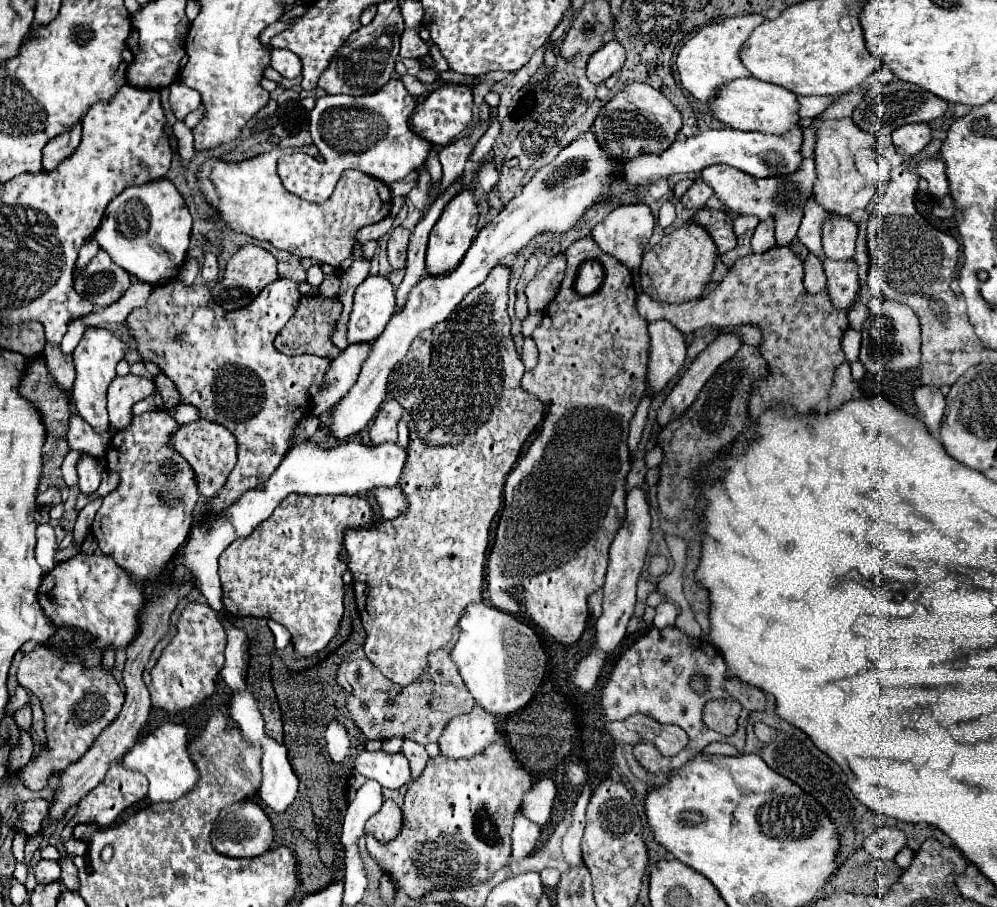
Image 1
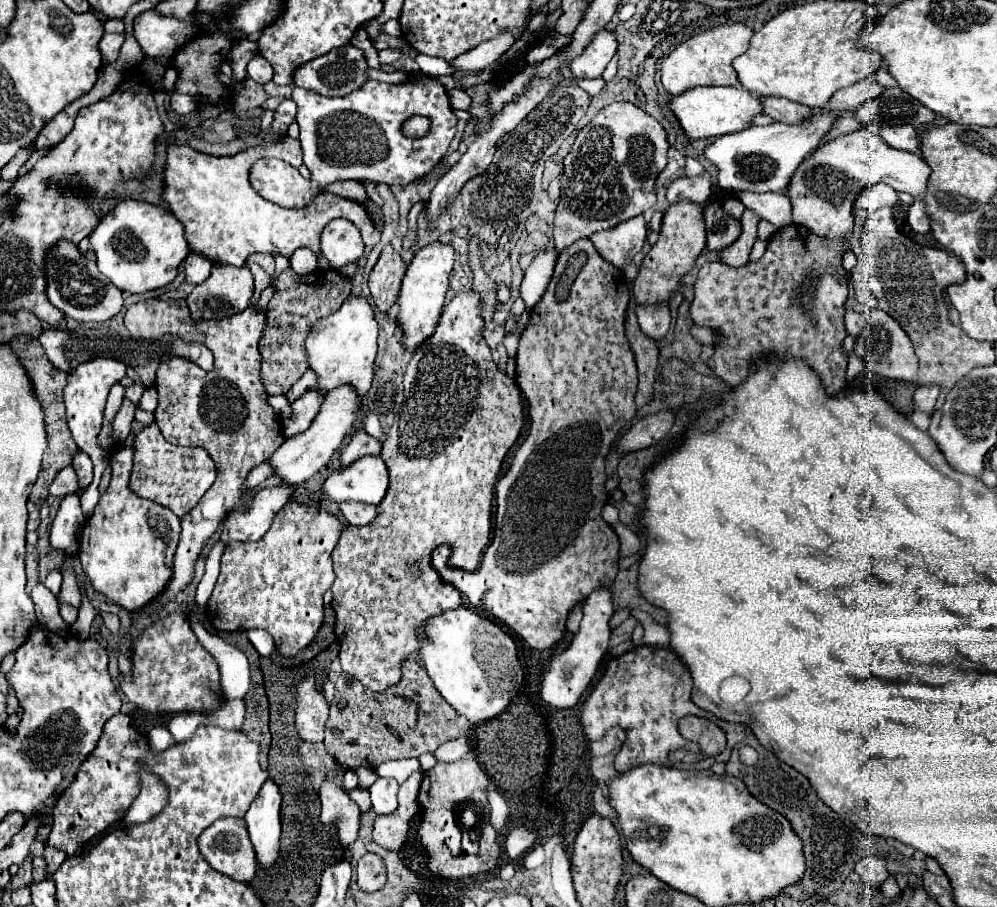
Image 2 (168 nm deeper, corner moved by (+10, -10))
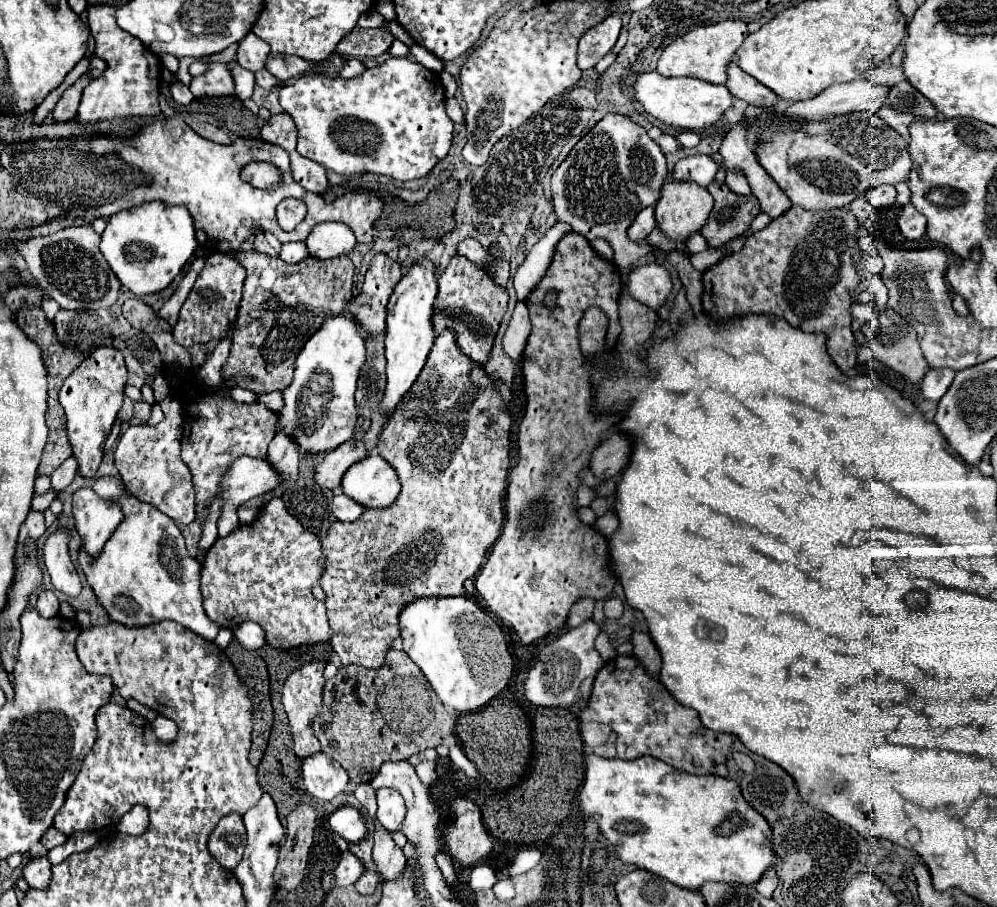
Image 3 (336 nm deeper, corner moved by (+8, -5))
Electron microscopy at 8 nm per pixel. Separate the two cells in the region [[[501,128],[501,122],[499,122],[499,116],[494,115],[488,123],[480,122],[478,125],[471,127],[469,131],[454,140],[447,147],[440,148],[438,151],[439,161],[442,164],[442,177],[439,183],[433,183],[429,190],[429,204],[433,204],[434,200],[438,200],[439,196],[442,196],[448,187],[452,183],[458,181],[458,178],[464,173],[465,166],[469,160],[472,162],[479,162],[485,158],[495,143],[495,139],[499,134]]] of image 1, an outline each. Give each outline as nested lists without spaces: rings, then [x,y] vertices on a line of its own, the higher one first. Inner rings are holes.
[[[494,115],[489,120],[490,126],[488,127],[488,130],[485,131],[485,135],[482,136],[482,138],[475,144],[475,148],[473,150],[473,153],[471,153],[470,160],[472,162],[479,162],[485,158],[489,152],[492,151],[492,148],[495,143],[495,139],[497,139],[497,136],[499,134],[500,128],[501,128],[501,122],[499,122],[499,116]]]
[[[480,122],[447,147],[440,148],[438,157],[442,164],[442,177],[441,181],[433,183],[429,190],[429,204],[433,204],[434,200],[438,200],[452,183],[458,181],[470,160],[475,144],[485,135],[489,126],[489,122]]]

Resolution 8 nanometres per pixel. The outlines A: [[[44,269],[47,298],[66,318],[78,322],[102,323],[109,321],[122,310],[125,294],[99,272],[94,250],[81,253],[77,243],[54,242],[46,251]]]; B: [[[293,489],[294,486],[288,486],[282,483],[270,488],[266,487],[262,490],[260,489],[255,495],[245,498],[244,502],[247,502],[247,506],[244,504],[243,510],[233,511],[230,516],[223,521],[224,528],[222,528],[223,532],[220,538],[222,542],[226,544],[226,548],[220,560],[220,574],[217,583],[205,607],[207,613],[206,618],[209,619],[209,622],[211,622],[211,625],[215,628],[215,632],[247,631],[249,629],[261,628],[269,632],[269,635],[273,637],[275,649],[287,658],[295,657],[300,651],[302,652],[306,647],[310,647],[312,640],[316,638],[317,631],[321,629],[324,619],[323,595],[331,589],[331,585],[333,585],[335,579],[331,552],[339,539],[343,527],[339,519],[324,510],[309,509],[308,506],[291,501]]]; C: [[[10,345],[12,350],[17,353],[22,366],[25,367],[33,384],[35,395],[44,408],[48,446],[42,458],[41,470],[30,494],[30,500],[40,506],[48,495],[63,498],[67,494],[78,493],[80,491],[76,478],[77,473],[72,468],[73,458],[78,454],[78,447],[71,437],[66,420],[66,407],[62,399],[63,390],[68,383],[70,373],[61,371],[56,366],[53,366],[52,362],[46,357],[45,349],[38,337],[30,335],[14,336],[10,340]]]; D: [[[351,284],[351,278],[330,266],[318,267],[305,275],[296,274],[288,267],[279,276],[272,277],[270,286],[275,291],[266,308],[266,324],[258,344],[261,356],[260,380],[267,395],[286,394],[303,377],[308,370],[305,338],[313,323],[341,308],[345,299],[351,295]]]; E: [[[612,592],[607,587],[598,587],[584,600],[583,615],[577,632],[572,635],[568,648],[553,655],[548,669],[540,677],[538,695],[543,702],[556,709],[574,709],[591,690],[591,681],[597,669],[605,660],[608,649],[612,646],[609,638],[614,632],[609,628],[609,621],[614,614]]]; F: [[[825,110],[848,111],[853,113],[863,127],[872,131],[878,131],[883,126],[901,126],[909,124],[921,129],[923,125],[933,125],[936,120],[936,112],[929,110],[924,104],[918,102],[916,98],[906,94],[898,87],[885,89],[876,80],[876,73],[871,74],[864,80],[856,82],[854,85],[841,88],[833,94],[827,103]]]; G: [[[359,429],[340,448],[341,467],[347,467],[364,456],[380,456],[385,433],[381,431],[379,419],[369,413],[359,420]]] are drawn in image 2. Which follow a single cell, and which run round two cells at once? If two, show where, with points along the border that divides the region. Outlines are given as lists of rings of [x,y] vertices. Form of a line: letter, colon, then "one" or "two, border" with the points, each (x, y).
A: one
B: two, border (290, 501), (273, 516), (270, 526), (262, 537), (248, 541), (233, 540), (226, 545)
C: two, border (71, 465), (64, 467), (52, 479), (47, 490), (49, 494)
D: one
E: one
F: two, border (886, 89), (876, 97), (864, 101), (852, 112)
G: two, border (359, 428), (371, 436), (382, 442)

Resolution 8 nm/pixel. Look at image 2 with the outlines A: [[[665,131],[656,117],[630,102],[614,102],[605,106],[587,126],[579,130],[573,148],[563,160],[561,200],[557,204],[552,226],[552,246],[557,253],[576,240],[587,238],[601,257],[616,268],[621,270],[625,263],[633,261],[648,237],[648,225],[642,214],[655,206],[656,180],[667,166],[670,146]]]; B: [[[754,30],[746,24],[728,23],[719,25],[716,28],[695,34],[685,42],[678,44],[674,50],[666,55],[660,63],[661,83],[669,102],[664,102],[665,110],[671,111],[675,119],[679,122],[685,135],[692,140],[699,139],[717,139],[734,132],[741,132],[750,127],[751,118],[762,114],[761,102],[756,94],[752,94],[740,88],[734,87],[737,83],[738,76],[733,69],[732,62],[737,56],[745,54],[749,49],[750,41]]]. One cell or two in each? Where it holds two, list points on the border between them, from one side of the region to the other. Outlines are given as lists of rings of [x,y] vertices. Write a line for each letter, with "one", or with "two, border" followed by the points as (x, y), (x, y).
A: two, border (641, 215), (634, 215), (617, 223), (612, 228), (595, 232), (589, 238)
B: two, border (733, 86), (698, 85), (667, 96)

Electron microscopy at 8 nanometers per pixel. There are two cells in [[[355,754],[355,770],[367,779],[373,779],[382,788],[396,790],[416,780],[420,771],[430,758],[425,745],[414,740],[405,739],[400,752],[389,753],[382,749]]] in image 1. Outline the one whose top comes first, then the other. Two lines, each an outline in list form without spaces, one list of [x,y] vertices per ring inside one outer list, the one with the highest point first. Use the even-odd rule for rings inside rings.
[[[405,739],[405,743],[403,743],[400,752],[409,760],[412,780],[416,780],[420,771],[425,769],[425,765],[430,758],[425,751],[425,745],[419,744],[419,742],[415,742],[414,740]]]
[[[382,749],[355,754],[355,770],[367,779],[373,779],[382,788],[396,790],[412,781],[409,760],[402,752],[389,753]]]

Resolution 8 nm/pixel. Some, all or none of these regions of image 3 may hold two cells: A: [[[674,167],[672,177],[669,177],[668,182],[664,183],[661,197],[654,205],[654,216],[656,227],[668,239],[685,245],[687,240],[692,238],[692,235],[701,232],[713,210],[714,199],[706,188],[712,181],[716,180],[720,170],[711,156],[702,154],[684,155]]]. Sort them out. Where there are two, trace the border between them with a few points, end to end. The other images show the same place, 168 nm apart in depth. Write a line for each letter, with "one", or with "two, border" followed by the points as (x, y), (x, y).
A: two, border (670, 177), (676, 181), (696, 182), (705, 188)

